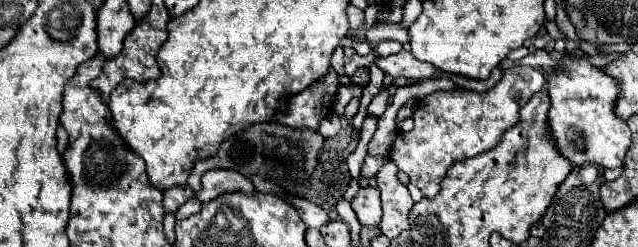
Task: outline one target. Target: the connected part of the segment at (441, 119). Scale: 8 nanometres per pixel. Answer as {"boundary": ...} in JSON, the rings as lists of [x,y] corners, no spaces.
{"boundary":[[[519,64],[509,68],[501,82],[485,94],[467,90],[433,92],[419,100],[415,128],[411,132],[397,134],[389,158],[411,178],[411,184],[415,184],[423,196],[433,198],[441,188],[445,172],[459,160],[467,160],[495,148],[503,132],[519,122],[519,110],[527,104],[531,94],[543,86],[545,78],[537,68]]]}

